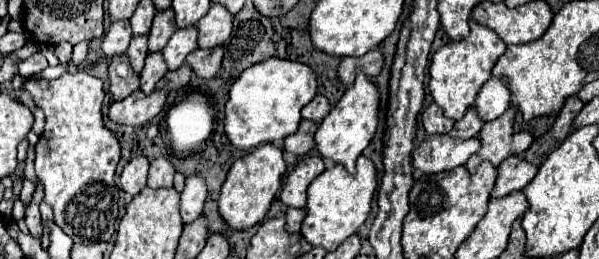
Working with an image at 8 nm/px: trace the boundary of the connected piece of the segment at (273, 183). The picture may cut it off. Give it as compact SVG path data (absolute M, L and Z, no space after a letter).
M270 143L260 145L252 153L238 159L230 167L228 177L220 191L220 199L218 199L218 211L220 211L222 219L226 221L226 225L234 231L246 231L246 229L254 227L256 223L260 223L266 217L266 213L272 205L272 199L276 197L276 193L282 185L284 173L286 173L286 163L282 157L282 149L276 145L270 145Z

